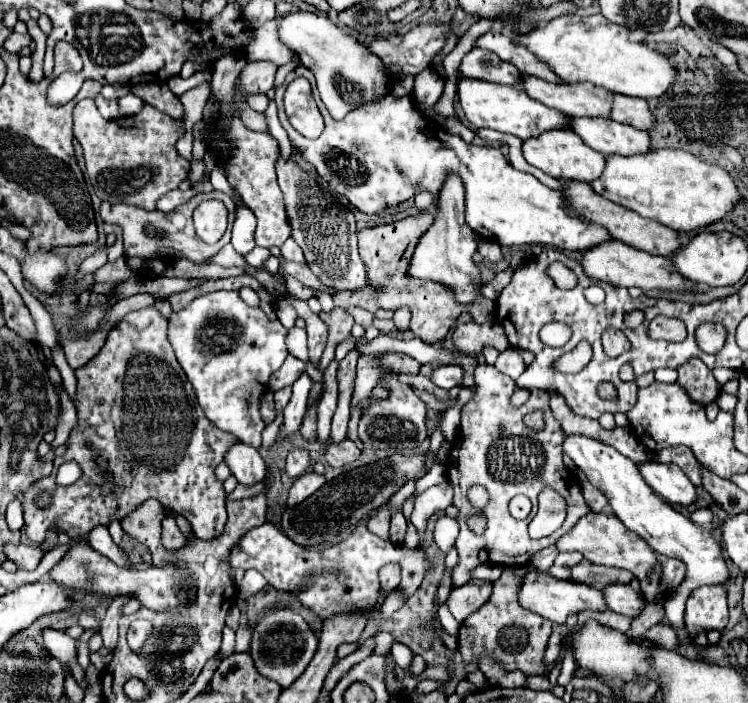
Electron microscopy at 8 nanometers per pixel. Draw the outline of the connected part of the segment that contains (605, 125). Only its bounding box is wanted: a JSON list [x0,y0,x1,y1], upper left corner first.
[571,117,649,155]

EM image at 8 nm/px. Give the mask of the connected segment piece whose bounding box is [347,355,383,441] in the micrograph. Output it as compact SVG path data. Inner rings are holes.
M375 355L359 357L355 391L353 391L353 399L351 399L351 421L349 421L349 431L347 431L347 437L353 441L357 441L357 423L361 417L361 405L371 395L373 387L379 383L379 377L383 375L383 371L377 373L377 369L373 365L375 365Z

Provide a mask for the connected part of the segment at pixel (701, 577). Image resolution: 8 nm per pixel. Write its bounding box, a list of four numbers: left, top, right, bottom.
[563,435,729,631]

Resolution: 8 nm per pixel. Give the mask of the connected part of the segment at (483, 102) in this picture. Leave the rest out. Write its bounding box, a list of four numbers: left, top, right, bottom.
[457,79,569,139]

